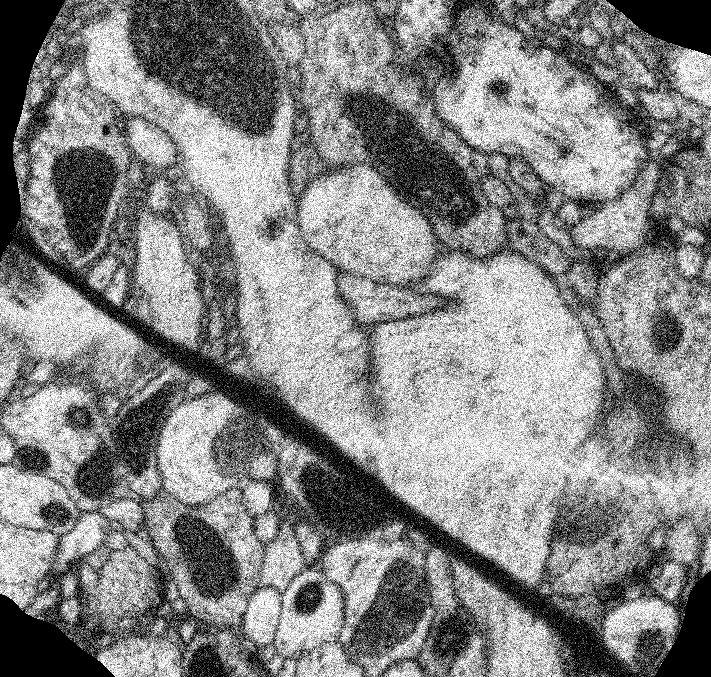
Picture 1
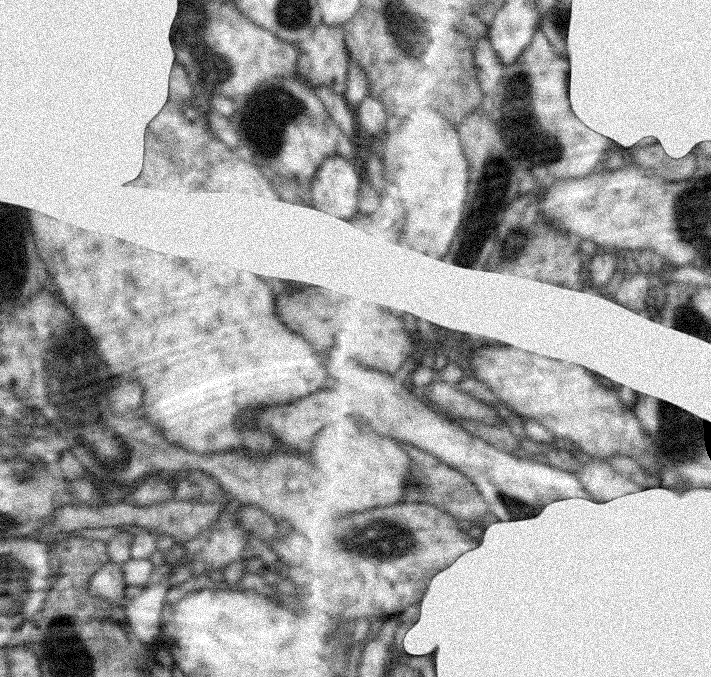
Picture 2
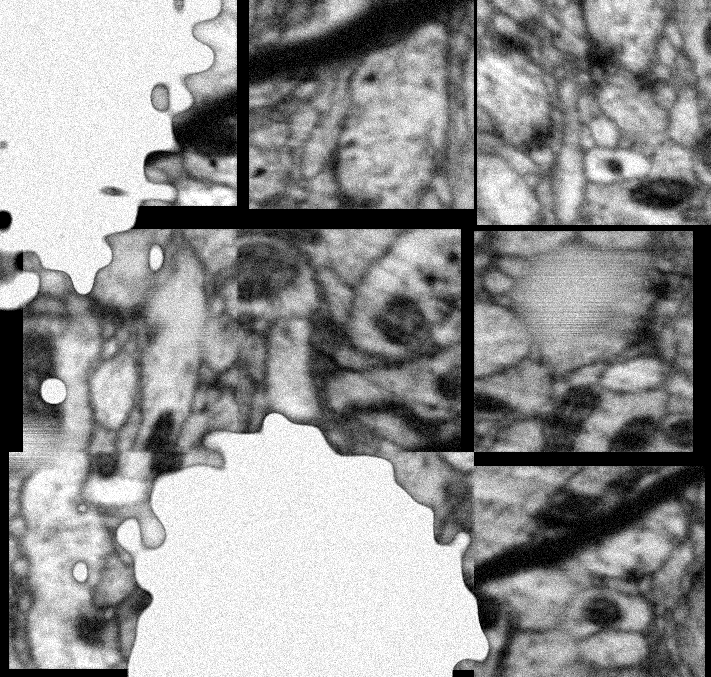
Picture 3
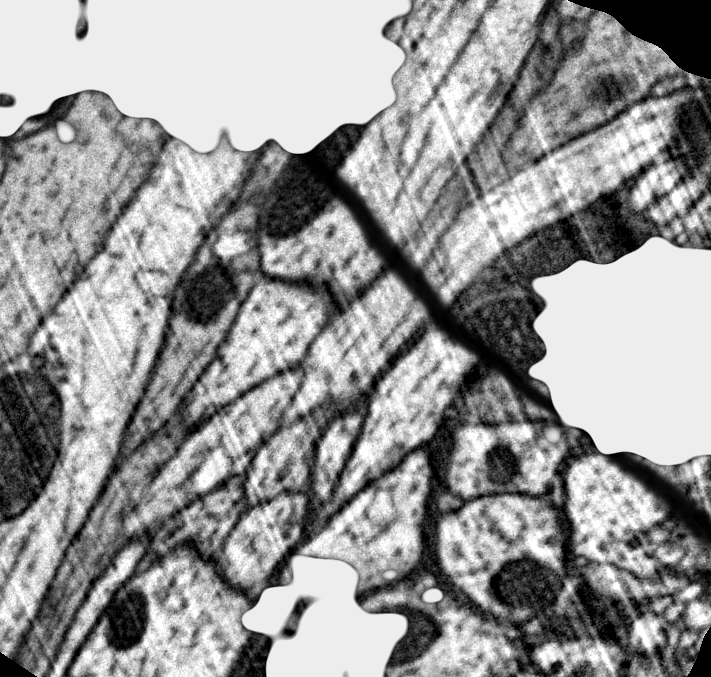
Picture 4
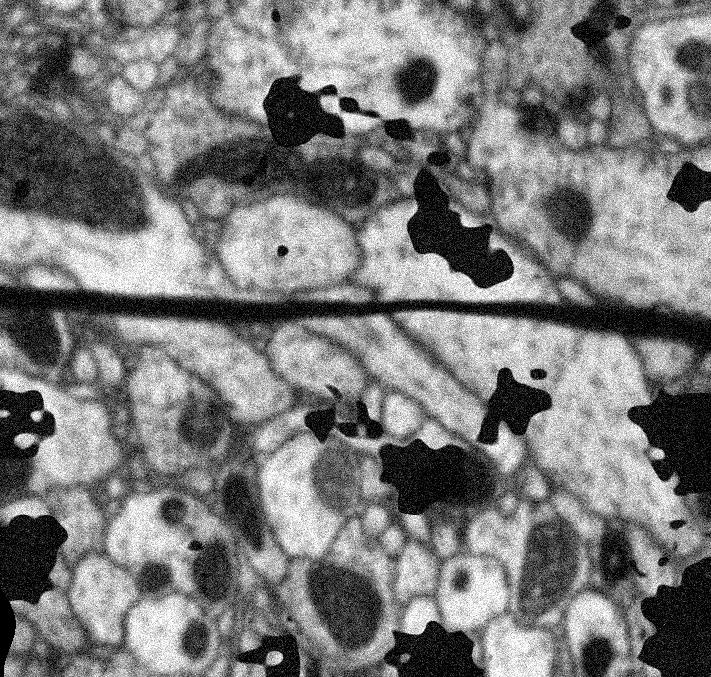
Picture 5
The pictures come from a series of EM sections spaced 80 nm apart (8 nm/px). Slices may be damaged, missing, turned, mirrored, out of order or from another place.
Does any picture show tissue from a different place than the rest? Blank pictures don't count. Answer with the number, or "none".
4

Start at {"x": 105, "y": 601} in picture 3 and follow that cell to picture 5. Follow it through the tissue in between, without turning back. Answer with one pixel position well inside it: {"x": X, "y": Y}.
{"x": 77, "y": 525}

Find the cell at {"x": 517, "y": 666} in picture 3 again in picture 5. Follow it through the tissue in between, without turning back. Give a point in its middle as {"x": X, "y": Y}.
{"x": 417, "y": 569}

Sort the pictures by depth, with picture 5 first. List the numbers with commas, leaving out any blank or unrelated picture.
5, 1, 2, 3

